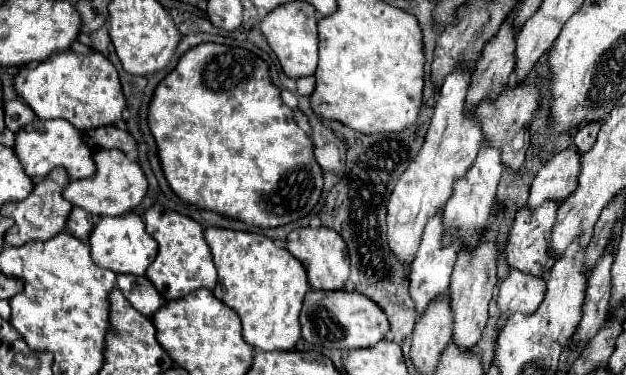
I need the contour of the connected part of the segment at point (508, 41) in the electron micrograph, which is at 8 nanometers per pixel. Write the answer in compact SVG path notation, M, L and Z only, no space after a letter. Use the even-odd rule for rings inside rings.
M503 21L491 41L487 41L471 79L471 89L467 93L467 105L477 105L483 97L497 97L507 85L509 75L515 71L515 45L517 29L511 21Z

